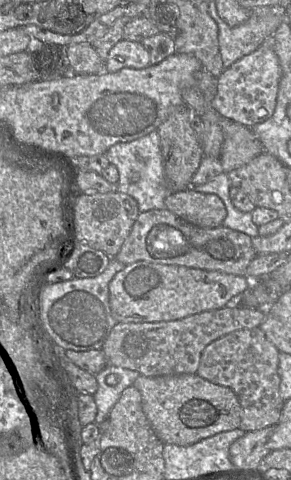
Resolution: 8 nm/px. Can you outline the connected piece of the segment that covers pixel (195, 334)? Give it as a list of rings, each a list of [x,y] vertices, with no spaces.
[[[226,306],[174,321],[117,323],[102,350],[107,365],[134,370],[144,376],[195,374],[199,368],[201,354],[207,345],[234,331],[259,328],[265,317],[264,309]]]

